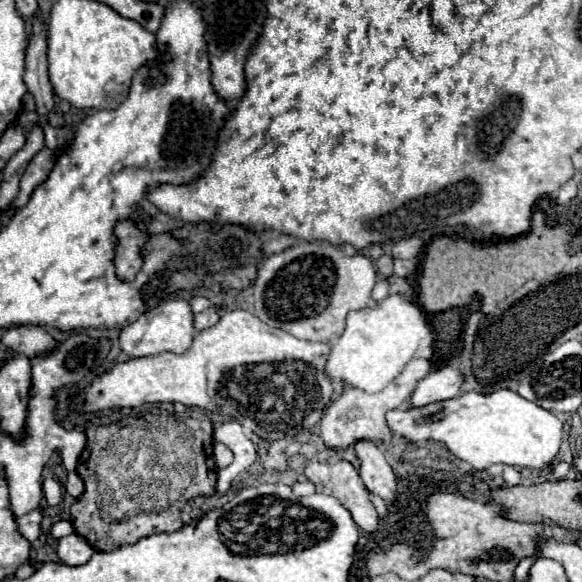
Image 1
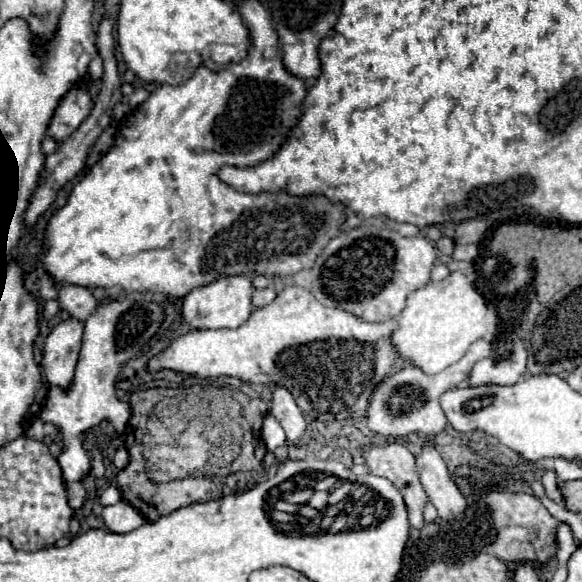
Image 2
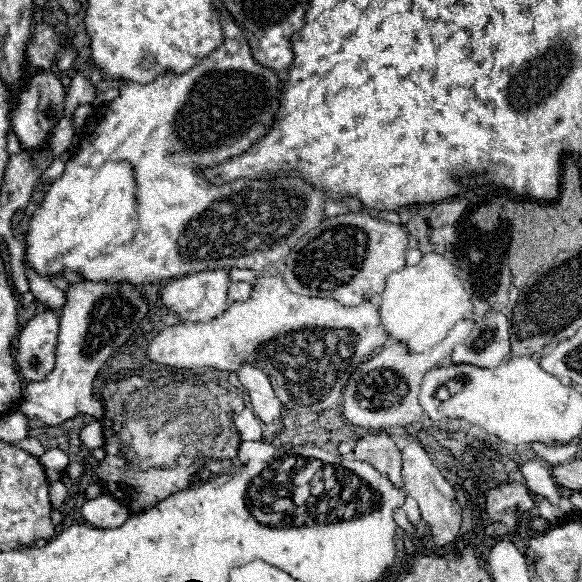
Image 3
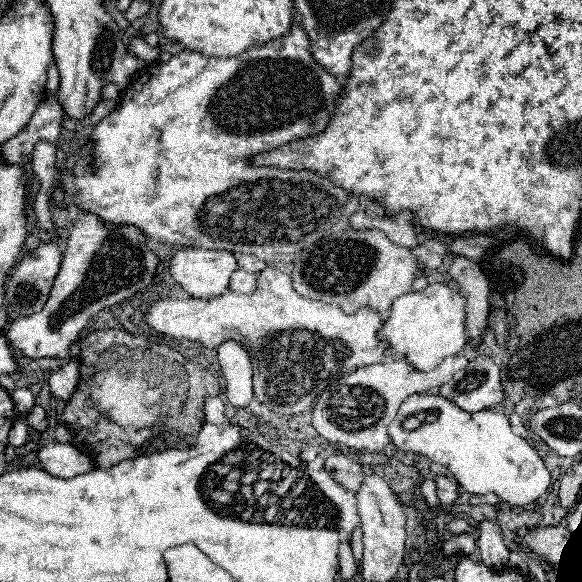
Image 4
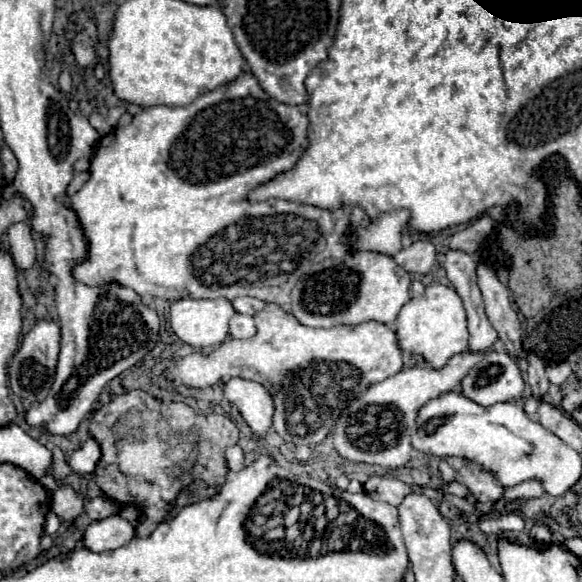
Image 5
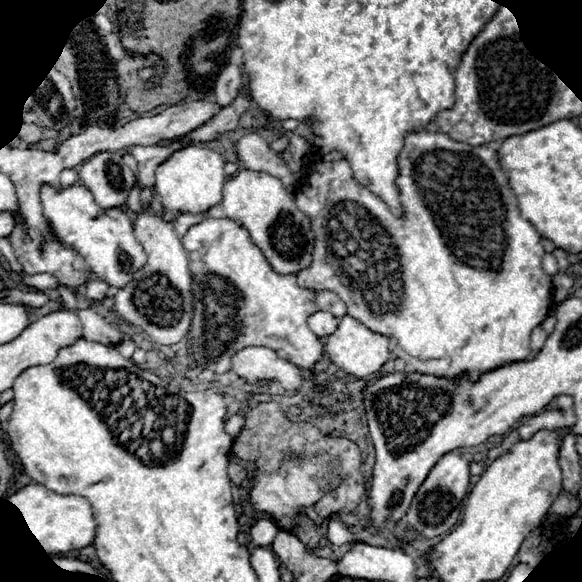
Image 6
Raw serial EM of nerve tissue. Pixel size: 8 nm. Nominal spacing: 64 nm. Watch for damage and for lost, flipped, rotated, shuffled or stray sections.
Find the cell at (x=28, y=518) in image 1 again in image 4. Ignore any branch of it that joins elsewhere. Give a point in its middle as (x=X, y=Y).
(x=19, y=434)

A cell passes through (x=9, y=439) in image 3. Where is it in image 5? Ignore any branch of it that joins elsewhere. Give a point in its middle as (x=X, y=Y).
(x=10, y=444)

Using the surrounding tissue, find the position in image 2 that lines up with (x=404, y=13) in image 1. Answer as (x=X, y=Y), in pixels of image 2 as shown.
(x=474, y=0)

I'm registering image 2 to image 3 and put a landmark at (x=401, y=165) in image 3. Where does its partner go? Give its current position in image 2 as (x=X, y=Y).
(x=431, y=177)

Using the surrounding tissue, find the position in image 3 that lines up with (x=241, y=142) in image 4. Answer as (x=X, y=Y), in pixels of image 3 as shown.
(x=207, y=158)

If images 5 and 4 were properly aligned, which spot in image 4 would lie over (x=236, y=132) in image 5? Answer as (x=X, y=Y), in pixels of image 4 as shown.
(x=277, y=91)

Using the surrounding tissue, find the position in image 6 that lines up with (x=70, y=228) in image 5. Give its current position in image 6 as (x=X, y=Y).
(x=512, y=381)

